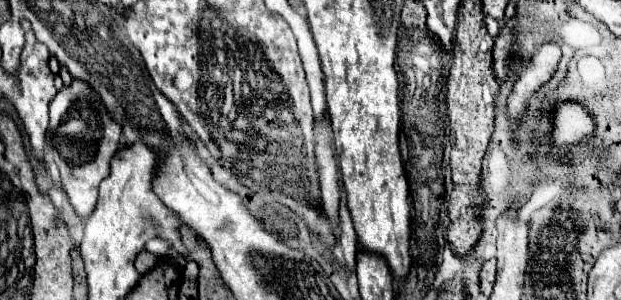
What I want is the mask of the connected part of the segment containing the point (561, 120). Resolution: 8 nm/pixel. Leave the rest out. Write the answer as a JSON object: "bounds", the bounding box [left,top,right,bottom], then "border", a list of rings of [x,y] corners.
{"bounds":[553,102,593,148],"border":[[[565,102],[555,106],[553,138],[557,140],[559,148],[565,148],[567,142],[575,142],[577,138],[587,138],[591,130],[593,130],[593,122],[581,104]]]}

